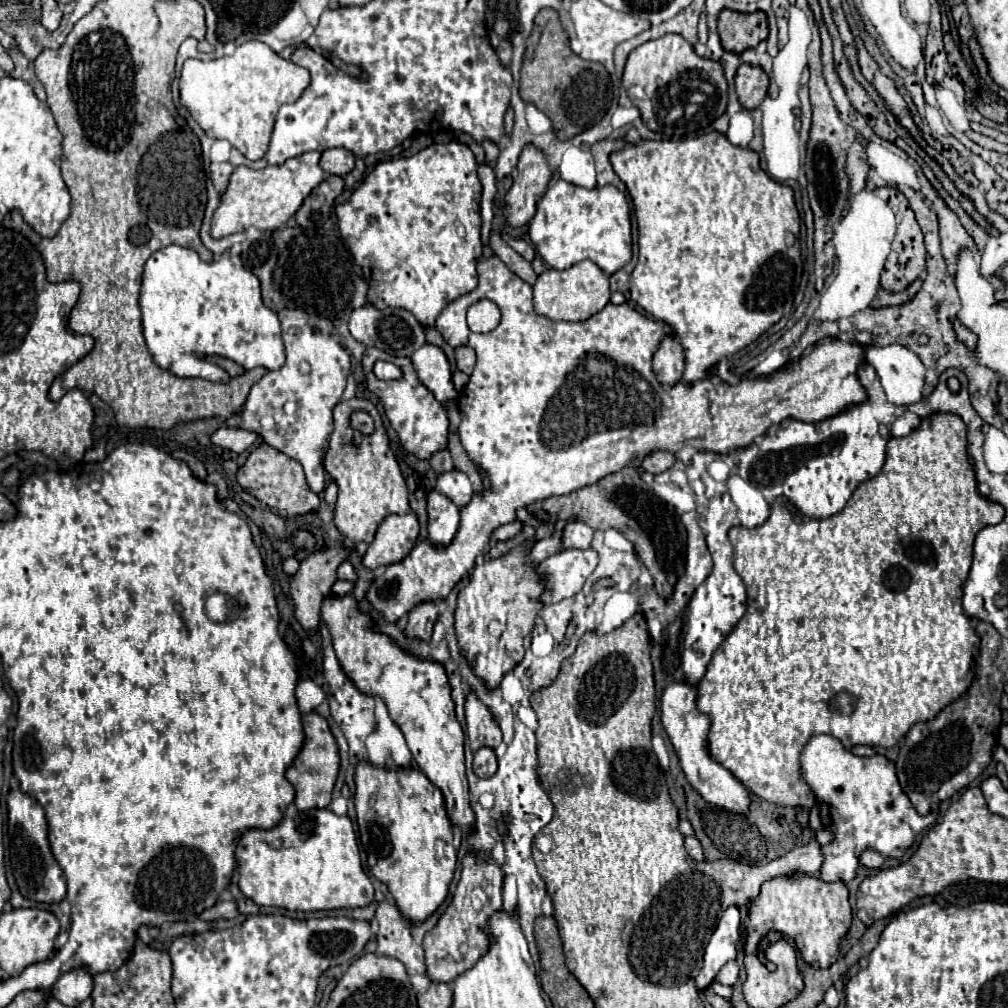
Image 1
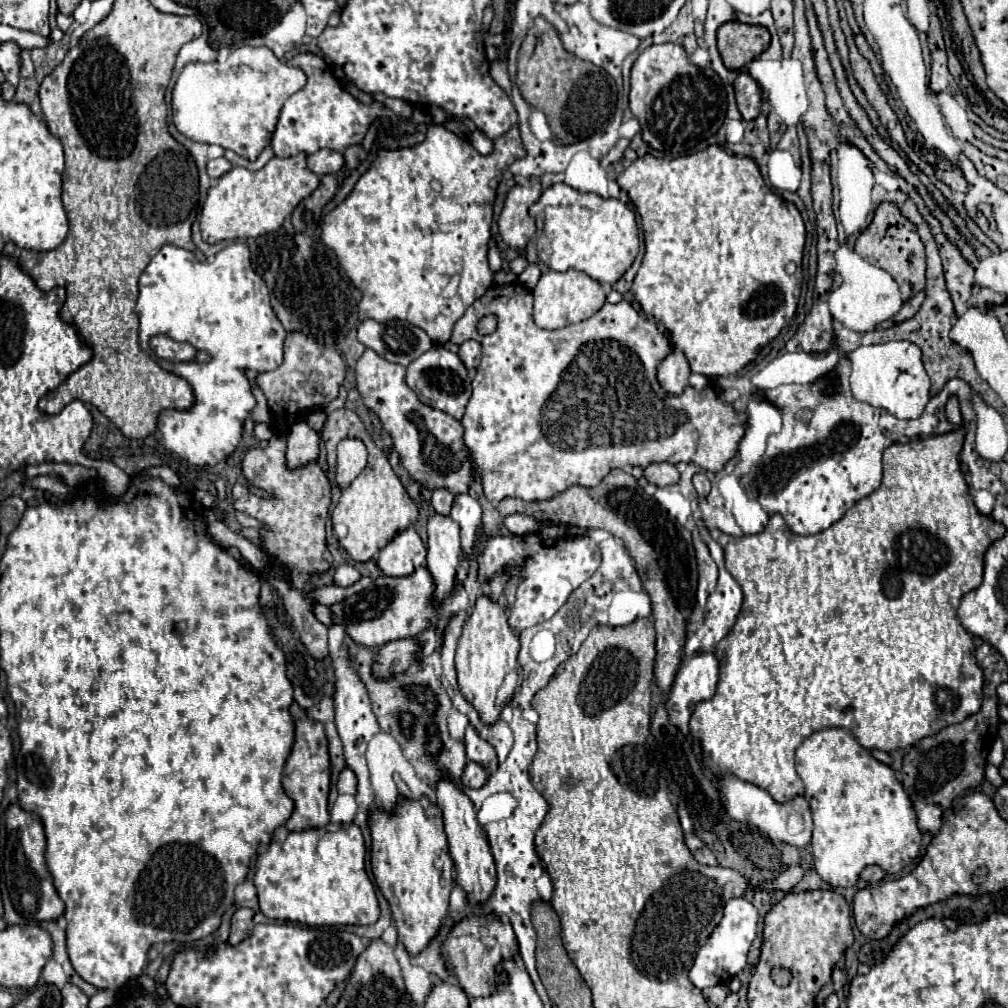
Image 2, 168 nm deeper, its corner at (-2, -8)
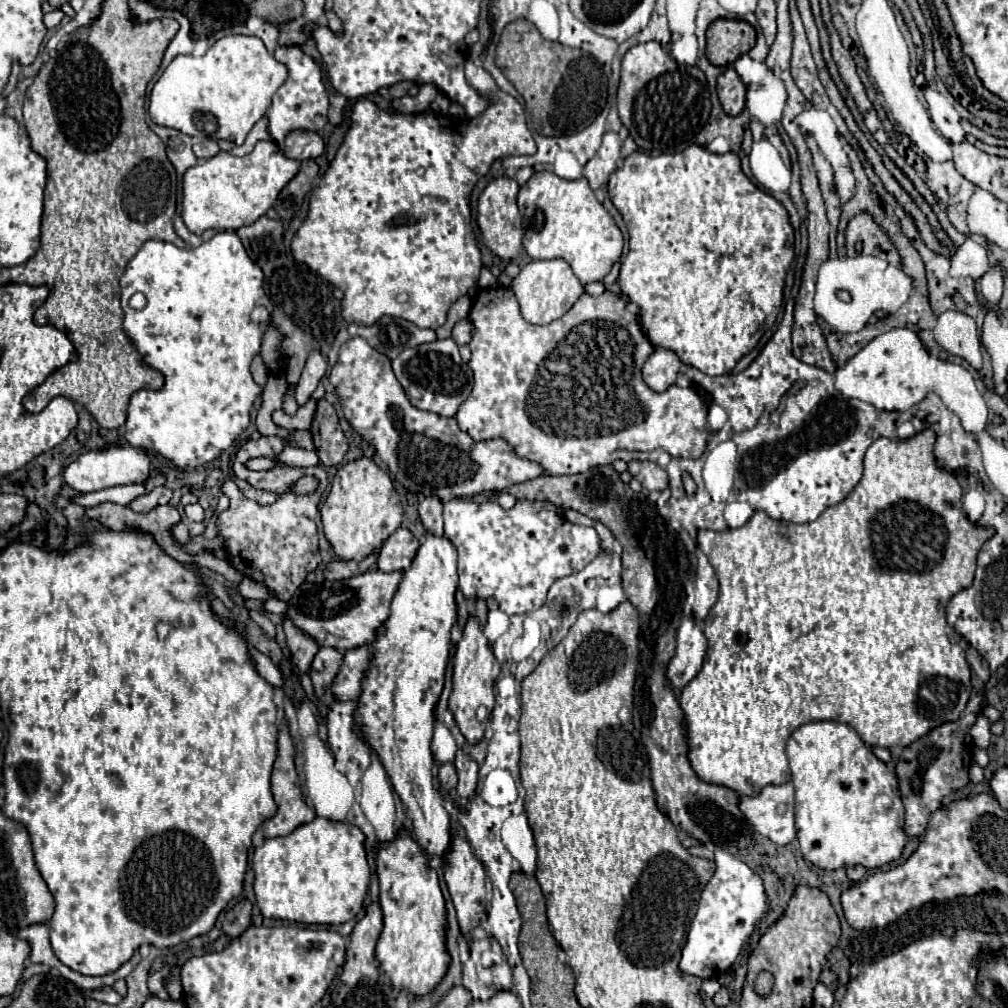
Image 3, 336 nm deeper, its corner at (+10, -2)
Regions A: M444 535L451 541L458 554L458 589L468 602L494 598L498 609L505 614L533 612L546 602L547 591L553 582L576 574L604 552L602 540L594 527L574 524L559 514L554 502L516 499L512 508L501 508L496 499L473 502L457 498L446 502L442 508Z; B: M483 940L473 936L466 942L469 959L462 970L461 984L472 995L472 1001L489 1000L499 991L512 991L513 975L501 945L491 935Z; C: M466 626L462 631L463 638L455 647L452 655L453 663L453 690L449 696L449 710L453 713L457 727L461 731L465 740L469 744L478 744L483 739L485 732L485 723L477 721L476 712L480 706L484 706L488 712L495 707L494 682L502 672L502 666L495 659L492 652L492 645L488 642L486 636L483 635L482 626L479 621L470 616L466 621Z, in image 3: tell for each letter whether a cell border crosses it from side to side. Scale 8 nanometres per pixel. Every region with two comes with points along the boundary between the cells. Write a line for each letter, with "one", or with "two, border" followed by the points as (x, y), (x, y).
A: one
B: one
C: one

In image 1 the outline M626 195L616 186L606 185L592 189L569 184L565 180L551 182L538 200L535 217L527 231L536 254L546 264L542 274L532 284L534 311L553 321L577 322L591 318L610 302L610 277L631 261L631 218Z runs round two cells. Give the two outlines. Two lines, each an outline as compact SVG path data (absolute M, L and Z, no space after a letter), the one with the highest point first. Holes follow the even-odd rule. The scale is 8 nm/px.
M559 179L551 182L538 200L535 217L526 230L531 245L547 268L566 270L578 262L589 260L611 277L632 259L629 212L626 195L616 186L588 189Z
M584 260L566 270L547 268L532 284L534 311L553 321L577 322L591 318L610 302L610 277L593 262Z

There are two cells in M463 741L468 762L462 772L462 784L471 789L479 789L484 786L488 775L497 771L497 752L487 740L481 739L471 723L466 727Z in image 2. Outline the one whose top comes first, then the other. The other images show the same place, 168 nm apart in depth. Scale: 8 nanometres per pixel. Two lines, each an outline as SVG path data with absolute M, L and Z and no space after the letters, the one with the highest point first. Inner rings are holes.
M468 723L464 735L464 746L466 748L467 761L477 762L481 764L488 775L497 771L498 758L497 752L487 740L481 739L477 730L471 723Z
M468 761L465 765L465 771L462 772L462 784L471 789L479 789L487 781L488 773L485 768L477 762Z

